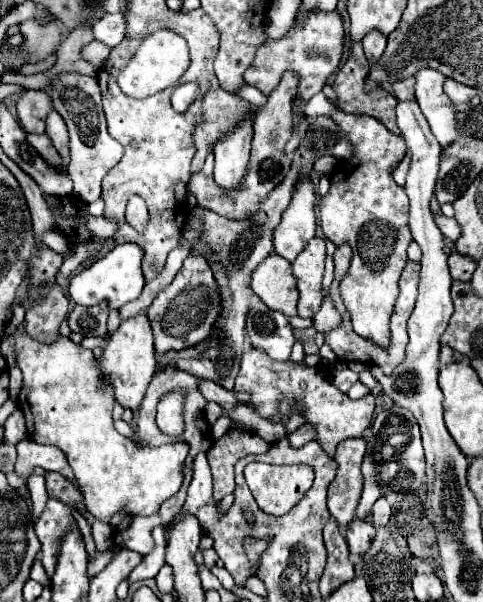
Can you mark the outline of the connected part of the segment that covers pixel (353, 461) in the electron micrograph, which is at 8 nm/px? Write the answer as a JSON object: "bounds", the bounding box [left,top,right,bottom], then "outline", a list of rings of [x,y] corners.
{"bounds":[327,438,366,526],"outline":[[[358,438],[340,442],[334,456],[338,464],[338,474],[328,487],[327,507],[340,526],[348,526],[354,518],[354,510],[362,492],[360,464],[365,453],[366,441]]]}

